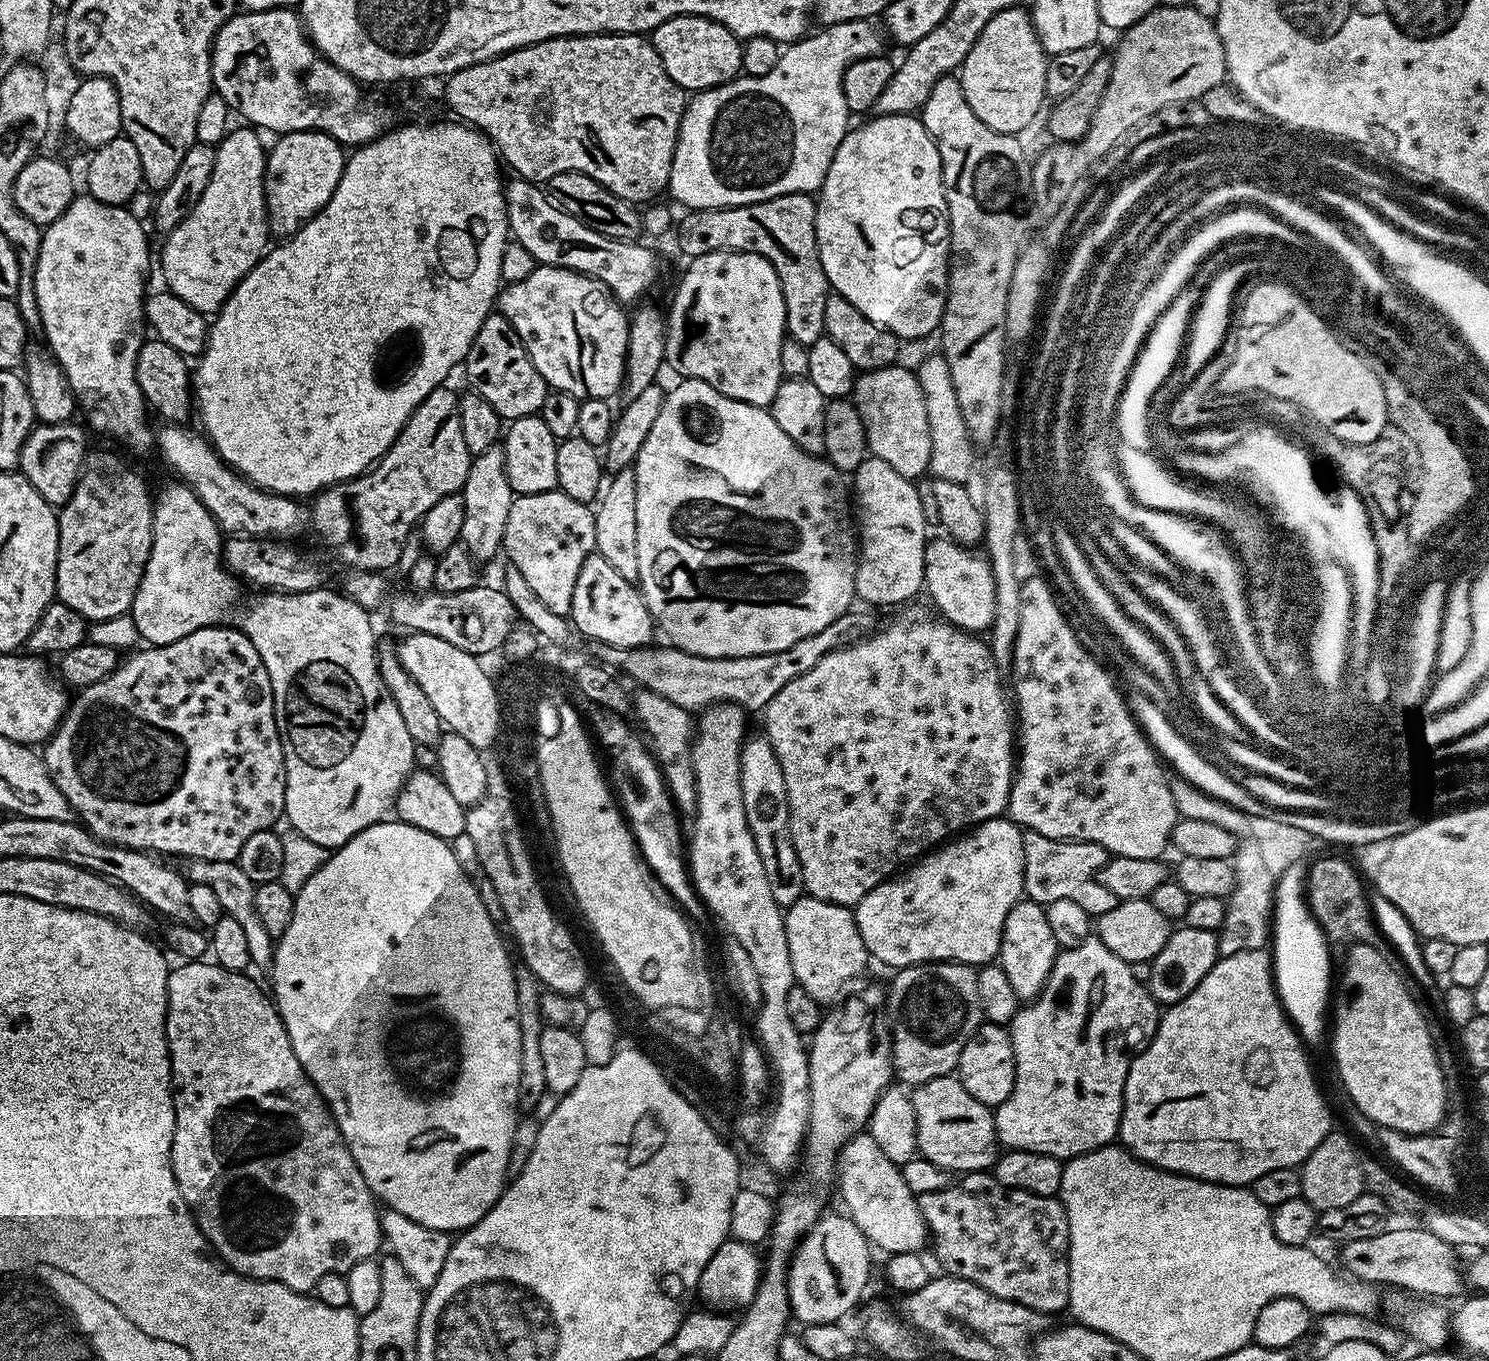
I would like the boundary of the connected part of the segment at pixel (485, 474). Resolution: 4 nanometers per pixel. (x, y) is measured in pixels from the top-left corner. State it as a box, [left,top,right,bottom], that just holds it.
[459,443,514,562]

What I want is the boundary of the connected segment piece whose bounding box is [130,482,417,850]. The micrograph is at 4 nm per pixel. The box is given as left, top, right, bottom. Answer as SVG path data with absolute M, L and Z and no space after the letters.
M171 483L161 490L160 496L158 492L158 499L152 506L152 549L150 558L146 562L146 570L142 574L142 582L138 586L130 609L130 615L134 618L134 626L138 626L140 639L145 645L159 646L178 642L178 638L186 638L186 634L194 634L194 630L217 626L235 626L246 634L246 638L250 638L250 642L254 642L254 650L258 650L258 658L262 658L262 662L266 666L266 674L270 674L272 697L274 698L274 718L284 751L284 769L286 770L284 816L292 823L289 825L306 838L310 838L310 842L318 842L318 846L329 850L341 848L346 841L354 838L354 834L366 830L372 824L379 824L395 809L397 796L417 767L415 762L416 744L406 730L406 722L402 722L402 714L398 714L398 706L394 702L390 690L380 677L378 635L376 636L375 630L372 629L372 620L368 617L371 616L369 609L354 602L349 596L345 596L343 591L331 592L328 586L312 588L309 592L265 591L263 594L256 594L249 604L240 604L241 581L233 576L222 563L225 537L222 535L220 527L206 510L206 506L202 506L199 498L185 484Z

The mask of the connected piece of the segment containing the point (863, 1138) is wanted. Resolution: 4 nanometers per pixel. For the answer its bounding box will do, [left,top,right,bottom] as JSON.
[835,1134,929,1254]

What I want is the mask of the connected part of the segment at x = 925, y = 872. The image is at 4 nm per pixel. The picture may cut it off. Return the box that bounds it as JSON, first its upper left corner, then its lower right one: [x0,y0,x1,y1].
[854,818,1024,970]

